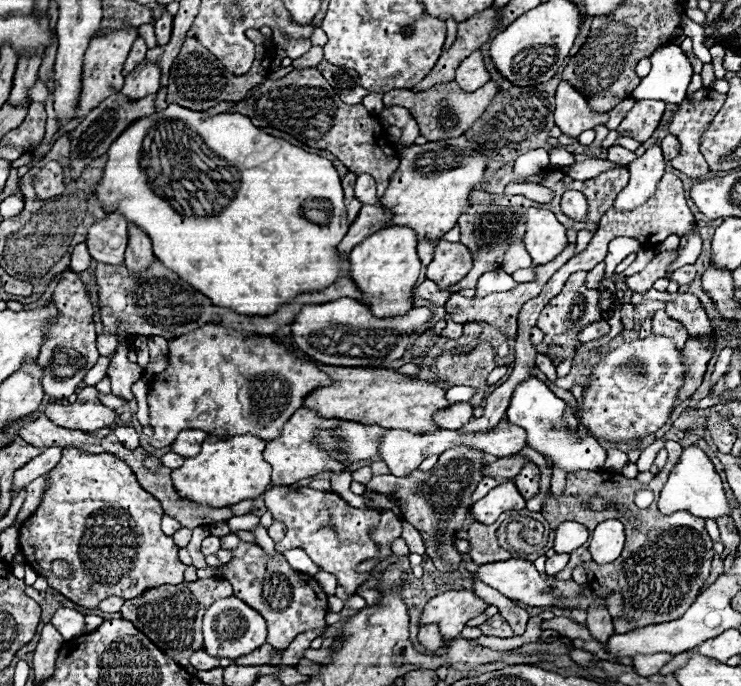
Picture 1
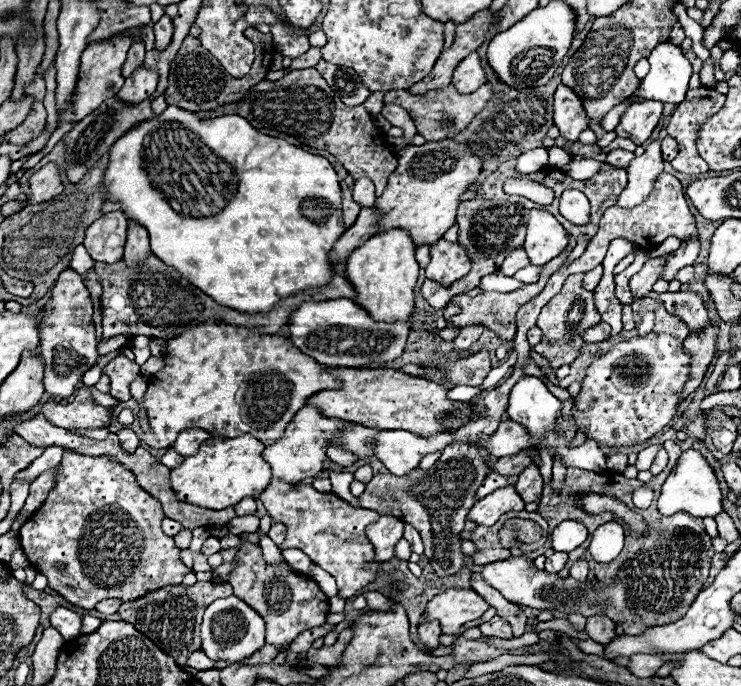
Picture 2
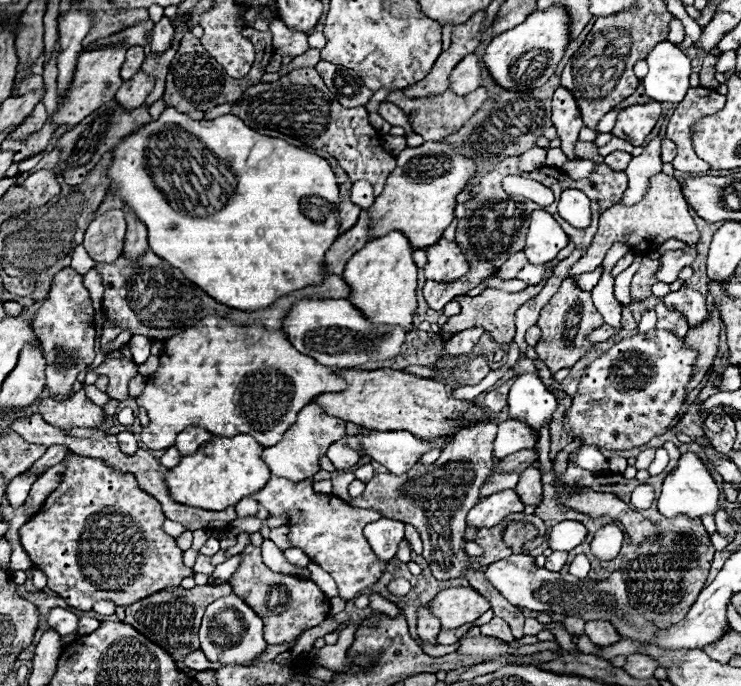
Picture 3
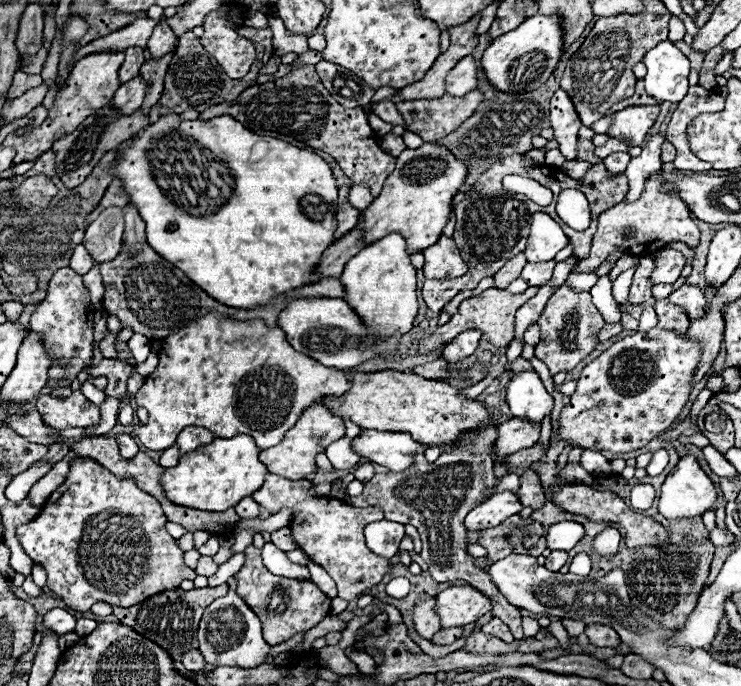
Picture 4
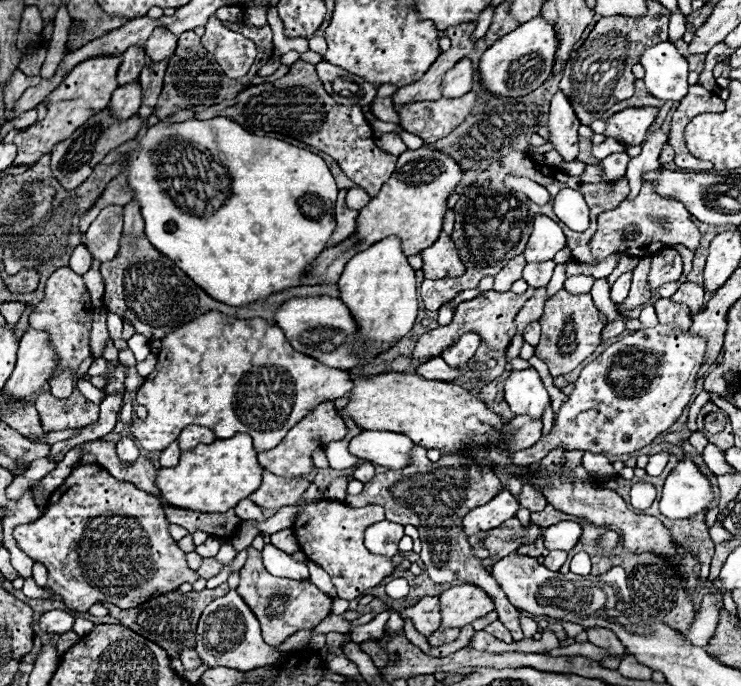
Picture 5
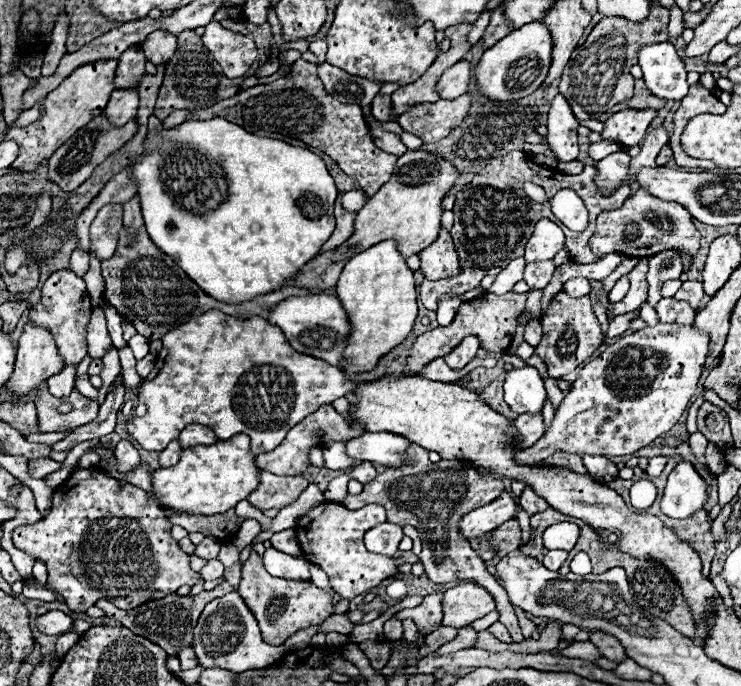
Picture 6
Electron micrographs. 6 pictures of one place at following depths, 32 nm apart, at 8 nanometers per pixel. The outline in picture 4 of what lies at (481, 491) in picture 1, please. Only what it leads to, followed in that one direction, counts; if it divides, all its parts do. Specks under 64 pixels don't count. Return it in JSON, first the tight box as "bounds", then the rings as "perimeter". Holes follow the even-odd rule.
{"bounds":[490,474,518,492],"perimeter":[[[506,474],[506,476],[498,476],[498,484],[494,486],[494,488],[490,488],[490,490],[494,490],[494,492],[498,492],[498,490],[518,490],[518,474]]]}

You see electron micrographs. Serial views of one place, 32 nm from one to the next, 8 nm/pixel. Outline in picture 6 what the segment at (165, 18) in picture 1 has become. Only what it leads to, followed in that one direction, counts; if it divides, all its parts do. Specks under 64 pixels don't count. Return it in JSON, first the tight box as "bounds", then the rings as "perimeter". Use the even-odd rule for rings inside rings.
{"bounds":[142,30,176,66],"perimeter":[[[154,30],[150,38],[146,38],[146,42],[142,44],[142,50],[146,58],[156,66],[166,64],[176,52],[176,36],[168,30]]]}

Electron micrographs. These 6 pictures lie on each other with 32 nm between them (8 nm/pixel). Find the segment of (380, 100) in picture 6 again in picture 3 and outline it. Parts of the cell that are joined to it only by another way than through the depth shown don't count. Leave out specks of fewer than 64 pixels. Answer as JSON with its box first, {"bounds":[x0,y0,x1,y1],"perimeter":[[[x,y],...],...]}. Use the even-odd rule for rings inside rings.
{"bounds":[378,102,414,136],"perimeter":[[[382,102],[382,104],[380,104],[378,114],[380,114],[380,116],[386,120],[386,122],[390,122],[392,126],[402,126],[402,128],[406,130],[406,136],[408,136],[408,134],[414,134],[410,120],[406,118],[406,114],[404,114],[404,112],[402,112],[402,110],[400,110],[396,104]]]}

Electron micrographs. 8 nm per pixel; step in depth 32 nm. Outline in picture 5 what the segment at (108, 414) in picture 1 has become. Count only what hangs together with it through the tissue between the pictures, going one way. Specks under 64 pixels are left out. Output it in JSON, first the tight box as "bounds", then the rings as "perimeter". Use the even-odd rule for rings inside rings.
{"bounds":[34,390,98,430],"perimeter":[[[78,390],[70,398],[54,398],[50,392],[38,394],[34,406],[46,430],[84,428],[98,420],[98,406],[88,402]]]}

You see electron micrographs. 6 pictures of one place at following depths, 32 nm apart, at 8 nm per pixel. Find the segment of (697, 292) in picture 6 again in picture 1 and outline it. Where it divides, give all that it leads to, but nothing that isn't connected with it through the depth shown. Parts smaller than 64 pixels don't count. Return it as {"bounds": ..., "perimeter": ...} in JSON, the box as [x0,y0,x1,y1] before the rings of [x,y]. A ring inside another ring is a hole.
{"bounds":[631,288,712,342],"perimeter":[[[651,288],[644,294],[632,293],[631,304],[636,305],[645,299],[664,300],[666,302],[666,312],[670,318],[680,322],[690,338],[698,338],[702,342],[710,340],[712,334],[712,324],[708,316],[704,314],[700,302],[692,294],[668,294],[668,292],[659,292]]]}

